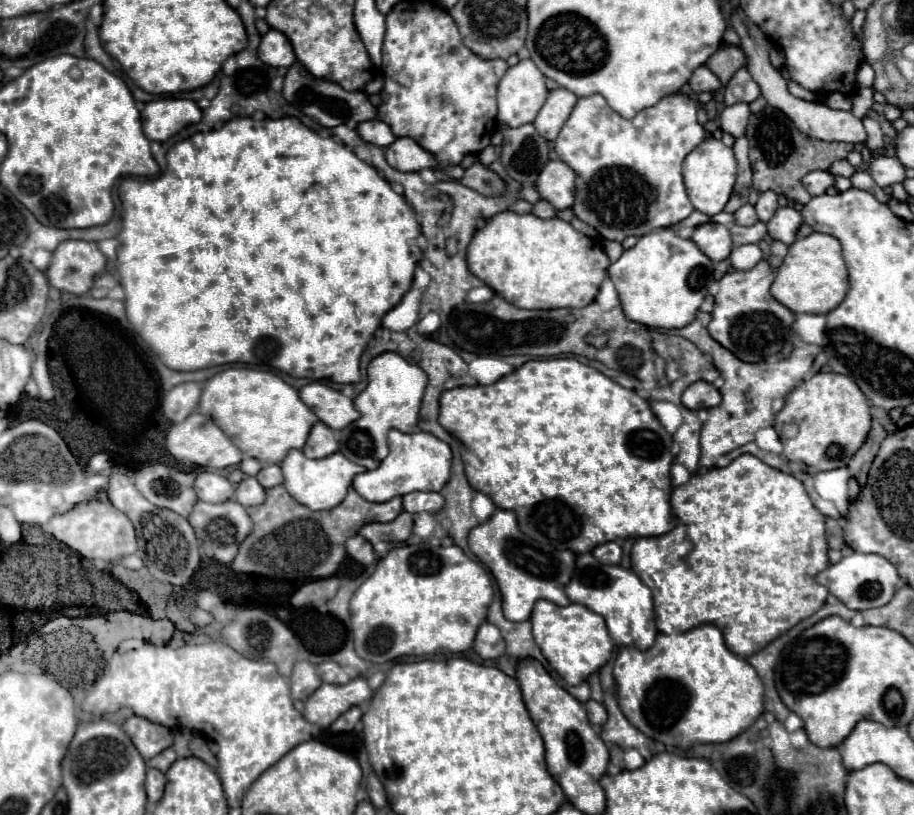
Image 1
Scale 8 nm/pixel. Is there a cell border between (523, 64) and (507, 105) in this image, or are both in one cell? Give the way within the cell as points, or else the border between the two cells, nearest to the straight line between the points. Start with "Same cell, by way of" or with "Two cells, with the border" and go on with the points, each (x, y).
Same cell, by way of (512, 100)

